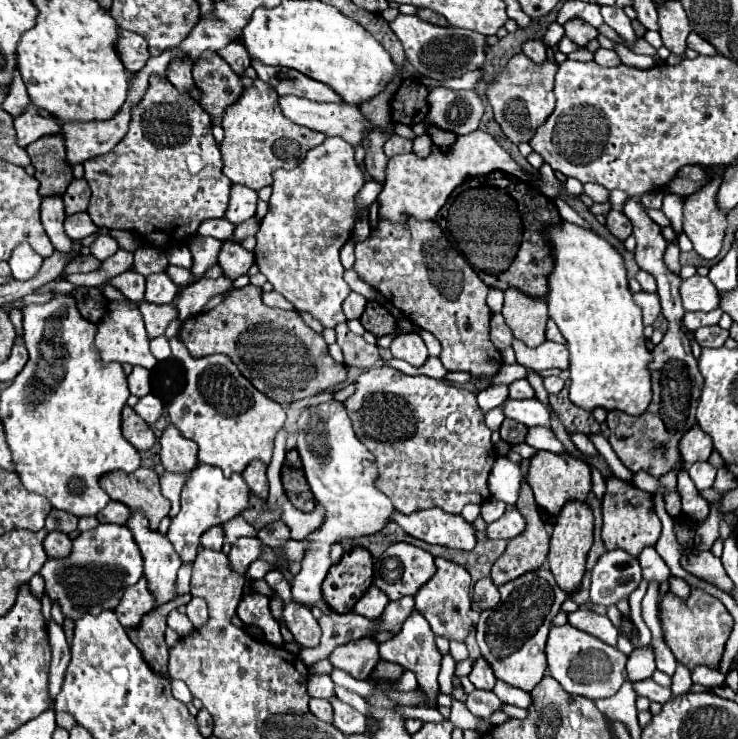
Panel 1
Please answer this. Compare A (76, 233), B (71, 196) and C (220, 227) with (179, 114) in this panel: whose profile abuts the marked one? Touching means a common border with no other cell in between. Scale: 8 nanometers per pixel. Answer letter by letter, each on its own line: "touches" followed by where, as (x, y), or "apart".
A: touches (91, 219)
B: touches (90, 192)
C: touches (207, 219)

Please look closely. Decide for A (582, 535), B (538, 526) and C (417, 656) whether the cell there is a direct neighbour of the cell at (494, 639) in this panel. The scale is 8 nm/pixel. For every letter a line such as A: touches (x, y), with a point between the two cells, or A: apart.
A: touches (556, 581)
B: touches (520, 575)
C: apart

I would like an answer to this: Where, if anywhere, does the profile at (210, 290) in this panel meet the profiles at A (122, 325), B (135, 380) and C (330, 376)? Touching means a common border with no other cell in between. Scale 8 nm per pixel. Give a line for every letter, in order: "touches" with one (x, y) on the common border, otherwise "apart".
A: apart
B: apart
C: touches (193, 315)

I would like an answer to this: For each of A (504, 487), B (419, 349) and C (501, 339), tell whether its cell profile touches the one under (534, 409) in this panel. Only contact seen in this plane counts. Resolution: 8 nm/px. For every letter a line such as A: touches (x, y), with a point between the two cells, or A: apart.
A: apart
B: apart
C: apart

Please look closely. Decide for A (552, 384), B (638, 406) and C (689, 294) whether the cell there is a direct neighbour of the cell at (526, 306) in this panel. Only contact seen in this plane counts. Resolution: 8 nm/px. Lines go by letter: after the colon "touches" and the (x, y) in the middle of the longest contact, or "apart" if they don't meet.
A: apart
B: touches (547, 307)
C: apart

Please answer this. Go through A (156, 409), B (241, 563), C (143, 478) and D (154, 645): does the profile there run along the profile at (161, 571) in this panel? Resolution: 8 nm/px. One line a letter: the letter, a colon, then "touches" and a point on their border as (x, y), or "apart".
A: apart
B: apart
C: touches (145, 517)
D: touches (165, 602)

